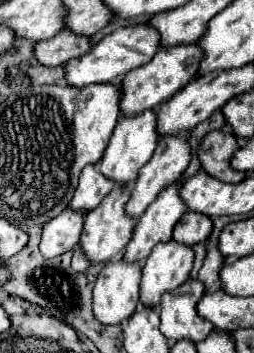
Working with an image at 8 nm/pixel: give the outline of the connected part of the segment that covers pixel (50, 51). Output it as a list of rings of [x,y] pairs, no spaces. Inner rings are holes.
[[[63,29],[55,37],[37,43],[33,49],[35,49],[35,59],[41,65],[57,67],[57,65],[67,63],[73,57],[81,57],[89,53],[91,45],[89,45],[89,37],[79,37]]]

